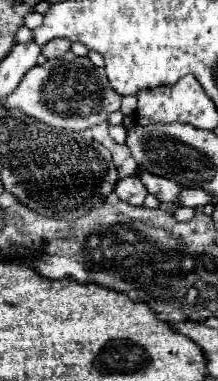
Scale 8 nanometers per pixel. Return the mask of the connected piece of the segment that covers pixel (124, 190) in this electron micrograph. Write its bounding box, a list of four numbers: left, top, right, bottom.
[115,176,147,206]

